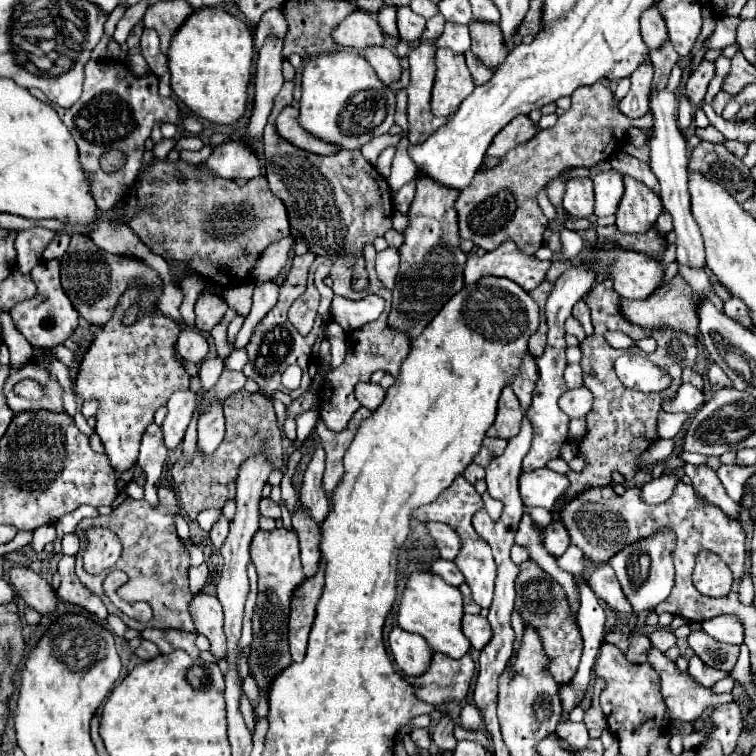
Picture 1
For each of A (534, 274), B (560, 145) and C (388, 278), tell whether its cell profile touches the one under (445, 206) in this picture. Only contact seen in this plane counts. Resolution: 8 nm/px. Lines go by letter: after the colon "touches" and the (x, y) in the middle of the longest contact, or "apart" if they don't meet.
A: touches (463, 270)
B: touches (456, 215)
C: touches (398, 268)

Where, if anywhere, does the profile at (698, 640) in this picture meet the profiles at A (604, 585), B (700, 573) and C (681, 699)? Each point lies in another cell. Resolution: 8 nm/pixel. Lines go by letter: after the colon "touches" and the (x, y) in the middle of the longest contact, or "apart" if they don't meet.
A: apart
B: apart
C: apart

